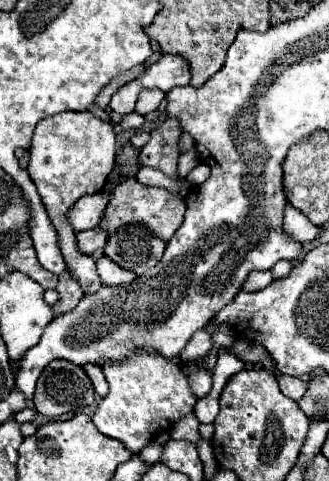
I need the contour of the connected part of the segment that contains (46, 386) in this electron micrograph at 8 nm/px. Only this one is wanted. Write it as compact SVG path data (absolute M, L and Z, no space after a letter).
M68 360L50 362L36 384L34 408L44 416L60 416L94 404L96 392L82 366Z

